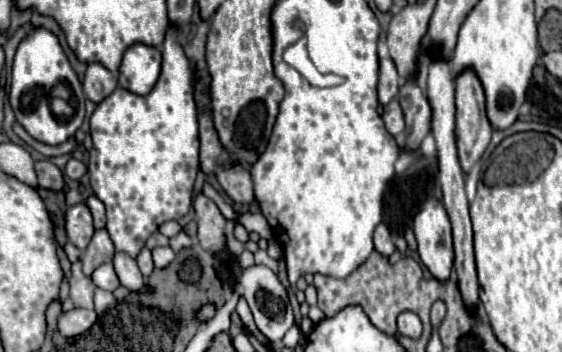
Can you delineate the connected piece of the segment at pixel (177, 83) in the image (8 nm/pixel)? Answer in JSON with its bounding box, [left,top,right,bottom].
[88,35,198,257]

